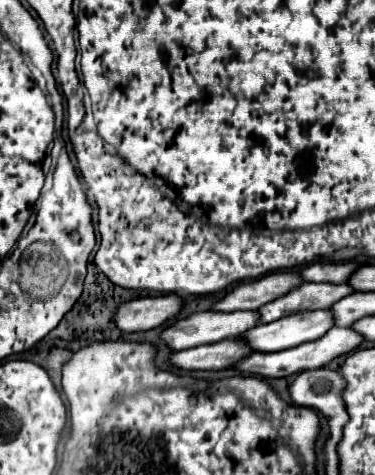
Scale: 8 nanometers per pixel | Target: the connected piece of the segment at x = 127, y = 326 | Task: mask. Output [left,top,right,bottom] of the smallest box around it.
[113,296,181,332]

